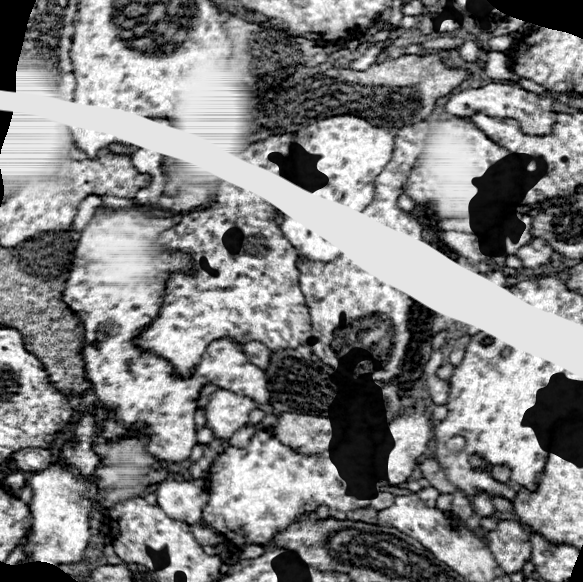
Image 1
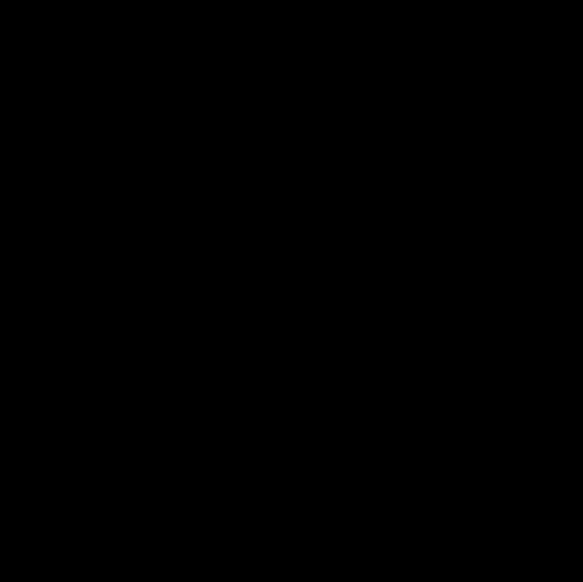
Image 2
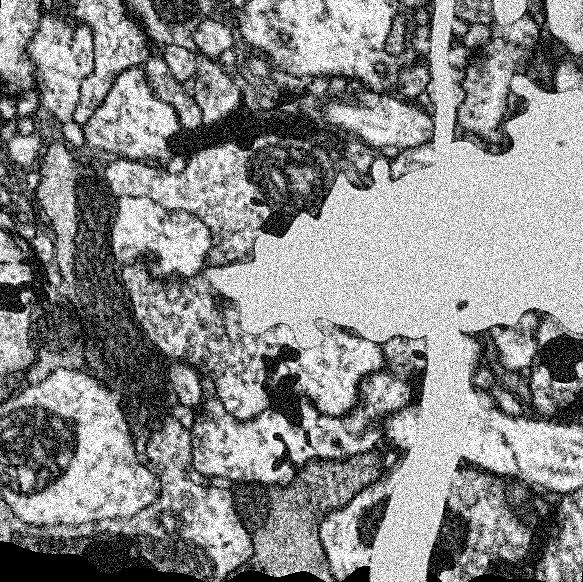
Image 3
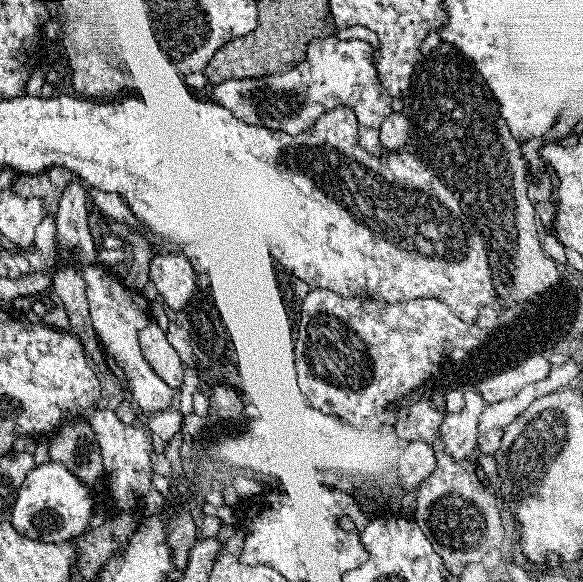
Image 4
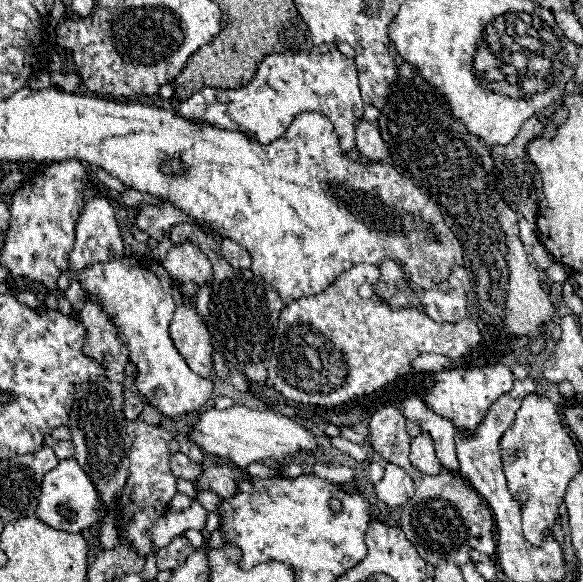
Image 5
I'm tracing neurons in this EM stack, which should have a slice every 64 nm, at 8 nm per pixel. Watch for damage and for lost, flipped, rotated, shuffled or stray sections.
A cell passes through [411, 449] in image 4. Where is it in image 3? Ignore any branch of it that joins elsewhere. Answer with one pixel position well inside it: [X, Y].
[210, 36]

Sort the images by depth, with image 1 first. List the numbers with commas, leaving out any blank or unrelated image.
1, 3, 5, 4

